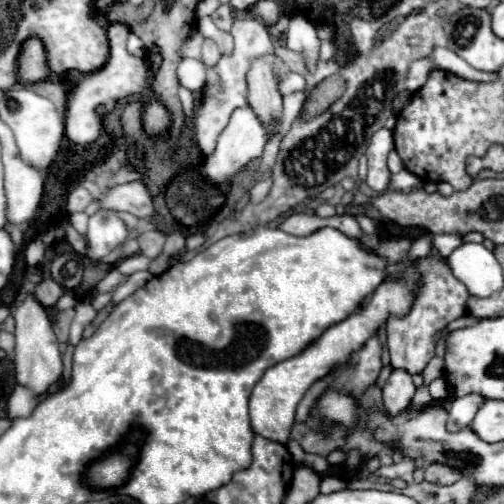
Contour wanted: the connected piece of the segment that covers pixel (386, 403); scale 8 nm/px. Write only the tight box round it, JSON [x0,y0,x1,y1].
[383,369,415,415]

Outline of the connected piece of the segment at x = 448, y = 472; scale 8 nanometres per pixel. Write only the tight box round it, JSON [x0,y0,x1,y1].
[425,463,463,485]

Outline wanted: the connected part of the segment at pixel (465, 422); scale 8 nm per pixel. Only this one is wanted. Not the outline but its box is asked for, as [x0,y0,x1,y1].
[447,395,483,431]

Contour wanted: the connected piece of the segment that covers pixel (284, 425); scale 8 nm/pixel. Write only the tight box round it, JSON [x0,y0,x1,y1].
[249,265,411,443]

